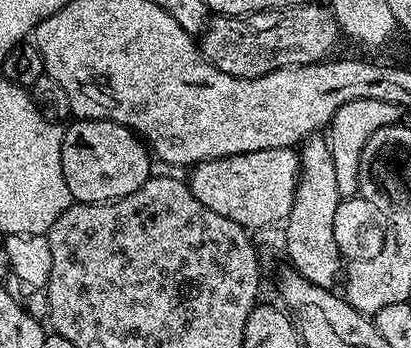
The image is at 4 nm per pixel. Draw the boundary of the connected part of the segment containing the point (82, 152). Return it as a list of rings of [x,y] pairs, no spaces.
[[[76,119],[72,126],[64,129],[62,139],[62,175],[66,175],[66,187],[70,187],[73,202],[85,205],[86,203],[102,203],[103,201],[116,201],[120,197],[130,195],[142,187],[152,176],[153,158],[150,150],[143,140],[125,125],[117,121],[89,121]]]

